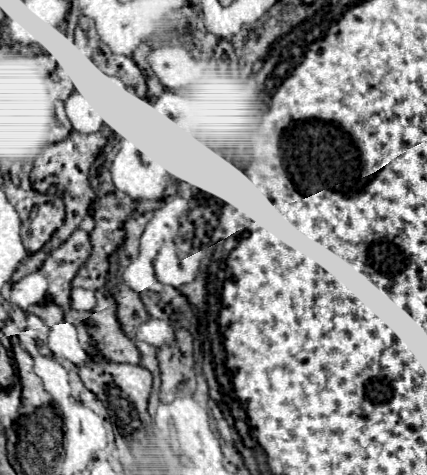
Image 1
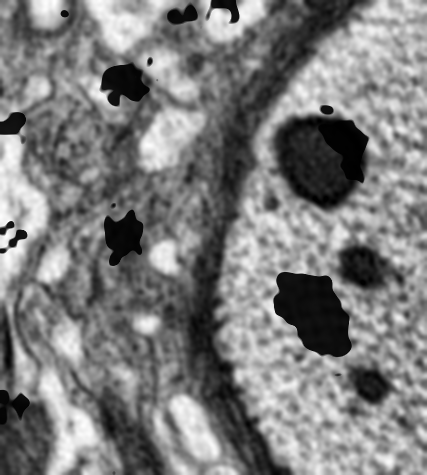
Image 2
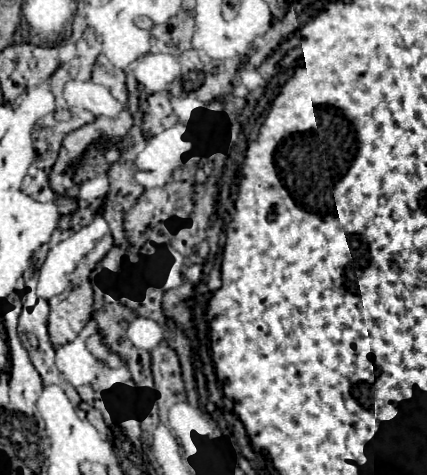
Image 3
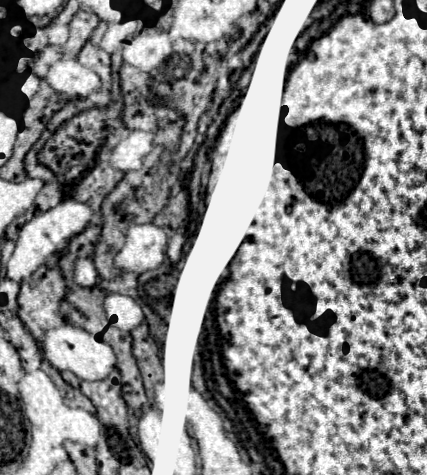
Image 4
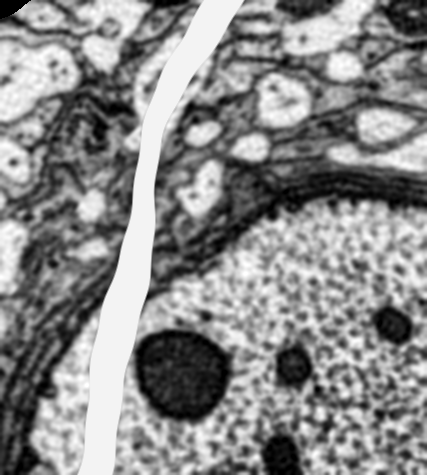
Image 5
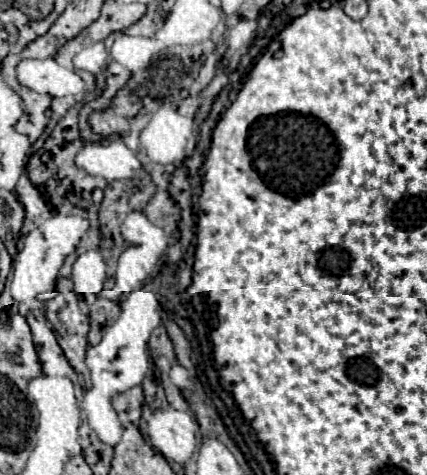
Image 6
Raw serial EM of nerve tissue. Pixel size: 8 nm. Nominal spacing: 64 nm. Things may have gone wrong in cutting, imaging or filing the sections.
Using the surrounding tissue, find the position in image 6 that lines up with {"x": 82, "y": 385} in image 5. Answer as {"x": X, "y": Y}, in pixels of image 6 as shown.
{"x": 289, "y": 84}

